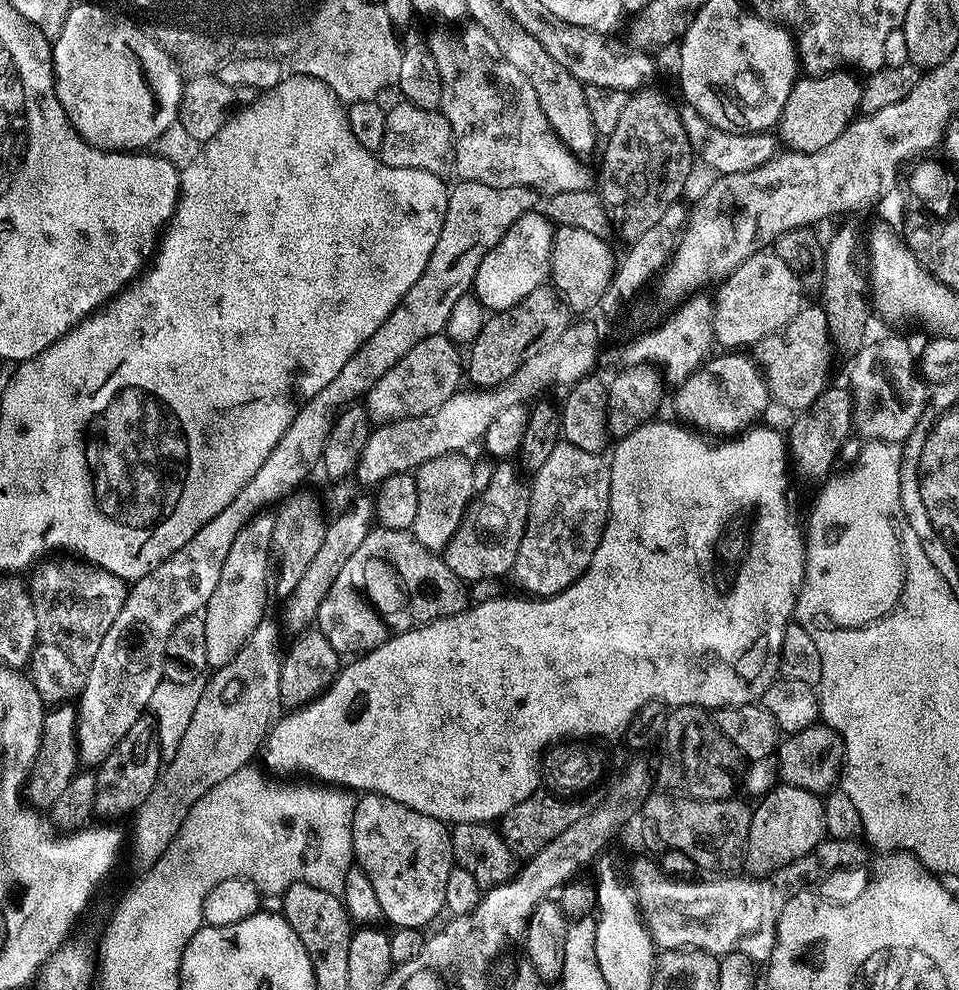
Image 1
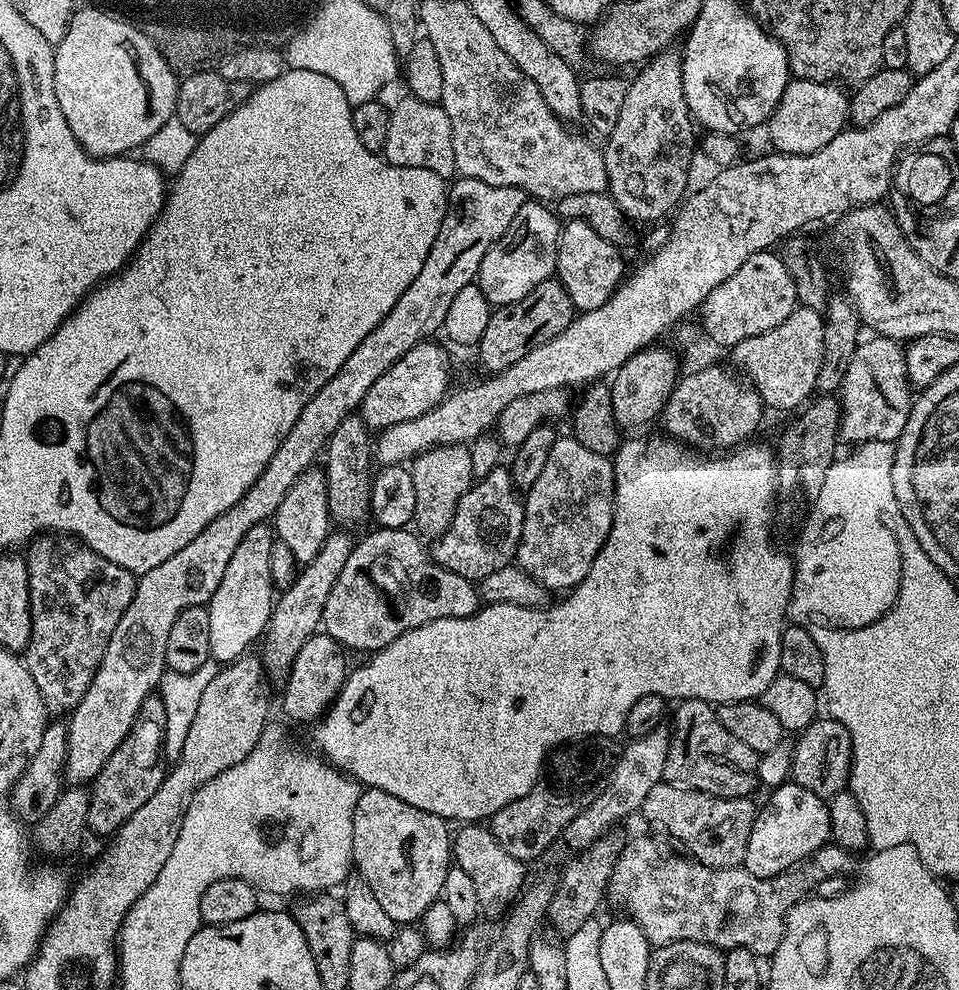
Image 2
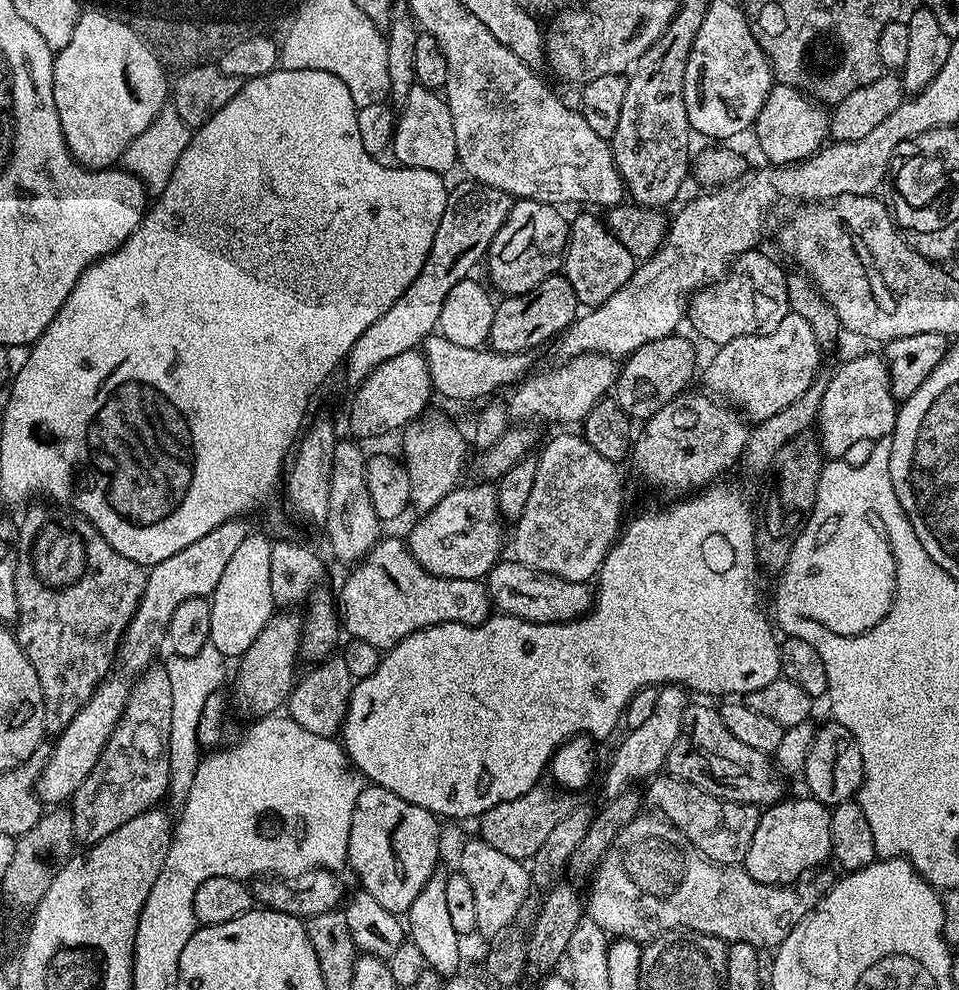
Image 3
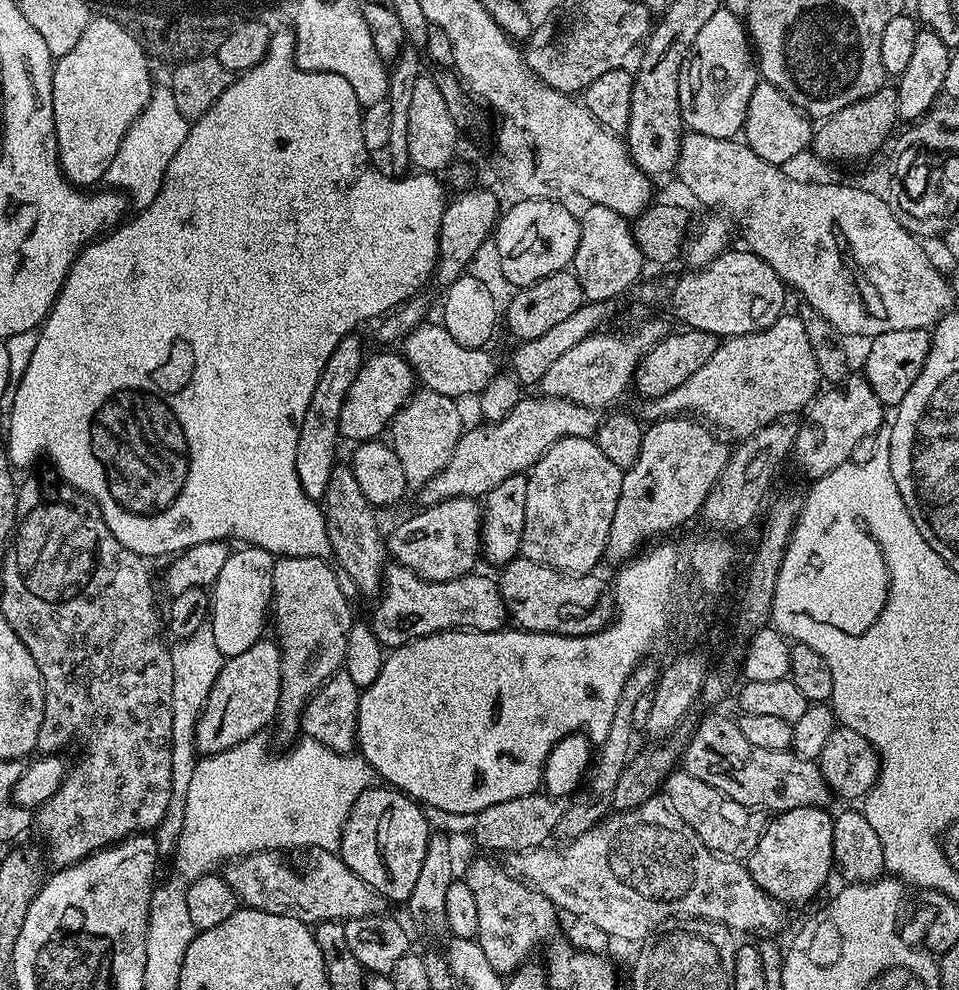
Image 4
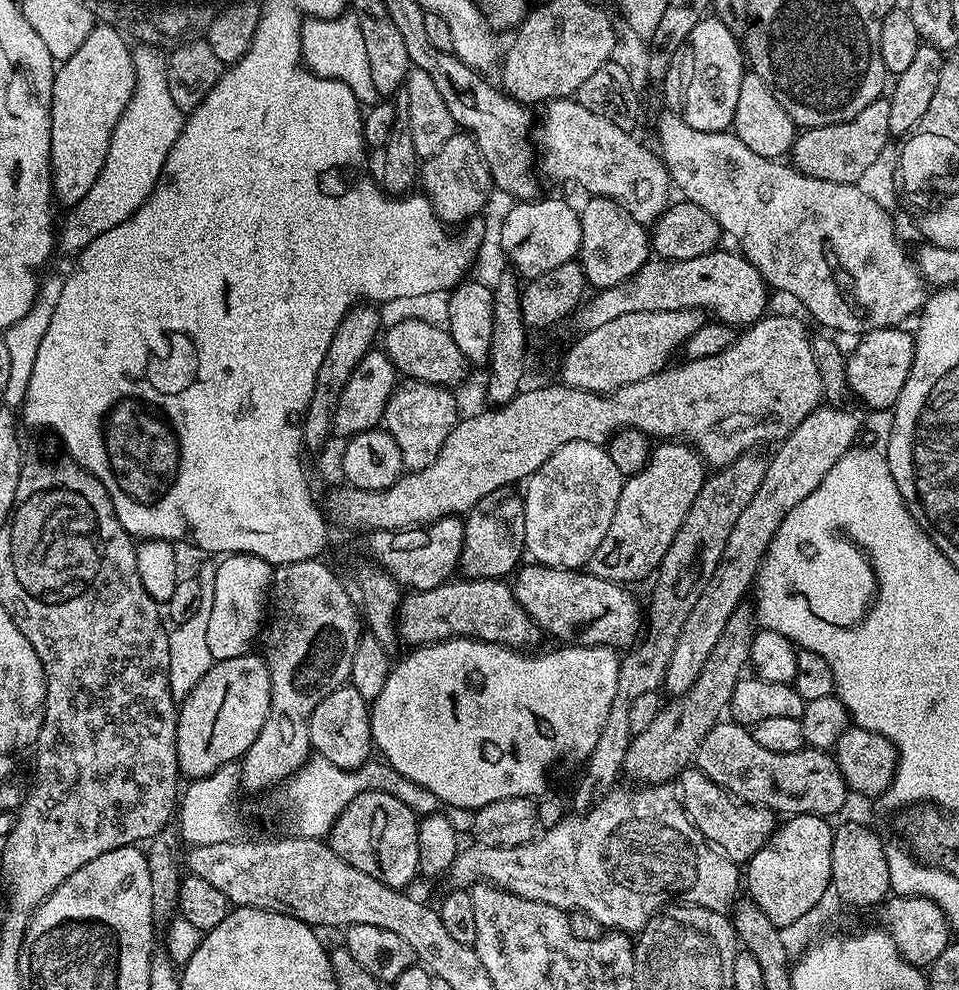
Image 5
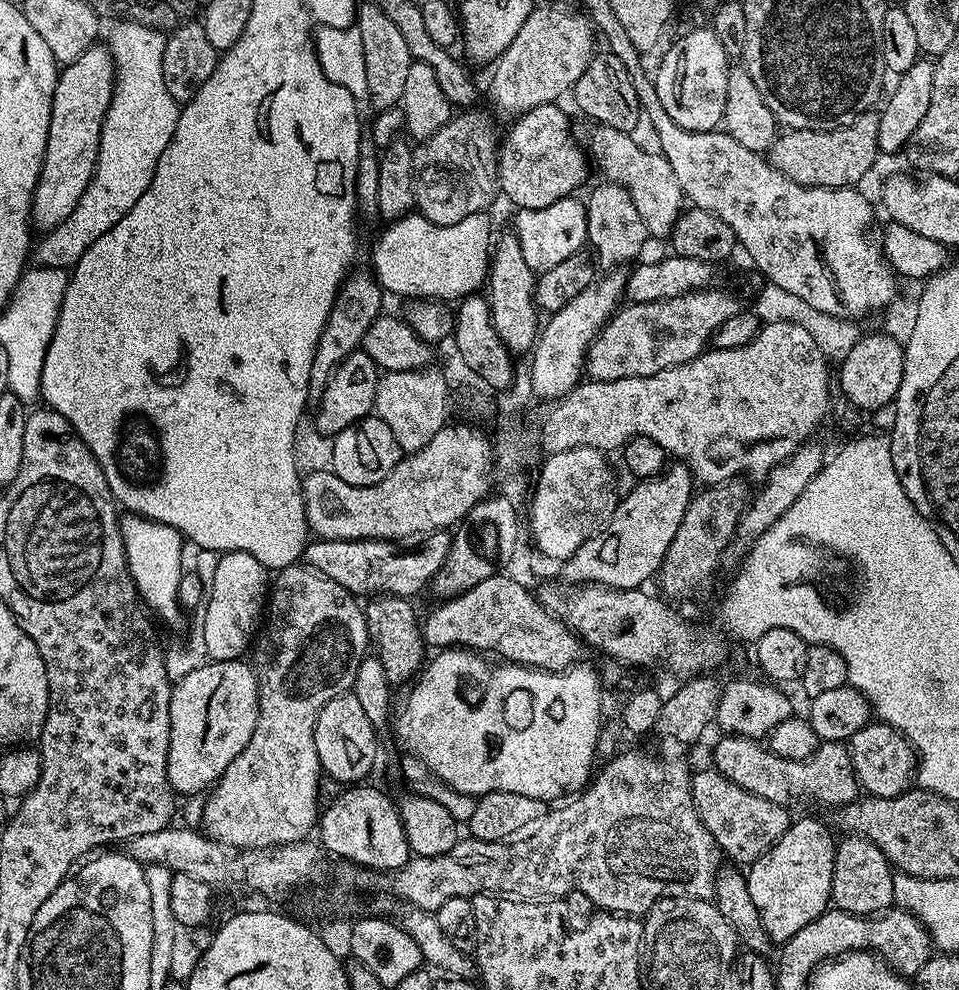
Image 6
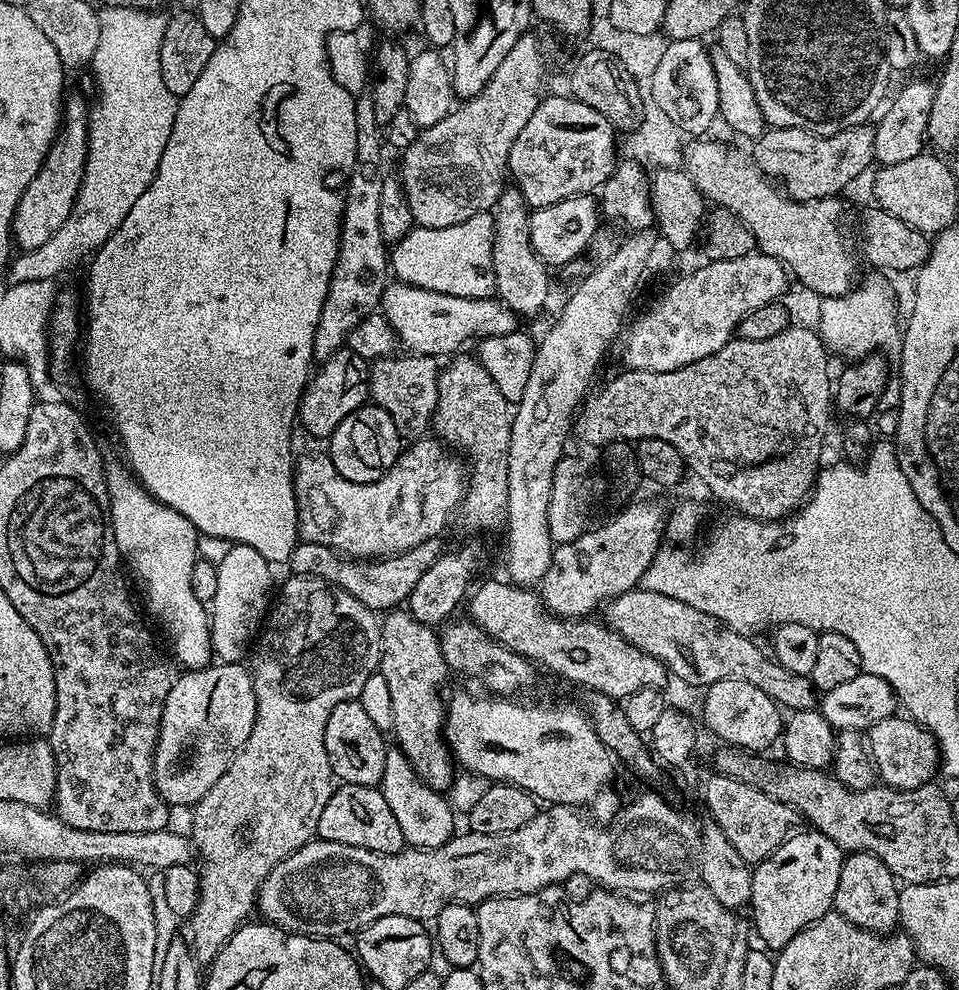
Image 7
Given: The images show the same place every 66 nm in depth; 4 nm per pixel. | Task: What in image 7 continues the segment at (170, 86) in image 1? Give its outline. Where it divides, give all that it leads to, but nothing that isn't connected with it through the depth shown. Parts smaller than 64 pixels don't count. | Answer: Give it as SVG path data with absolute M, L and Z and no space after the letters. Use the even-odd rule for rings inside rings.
M69 95L62 105L60 128L56 131L54 142L30 186L22 194L12 219L12 239L17 249L29 252L38 250L70 218L70 210L82 182L88 153L88 113L89 101L80 96Z

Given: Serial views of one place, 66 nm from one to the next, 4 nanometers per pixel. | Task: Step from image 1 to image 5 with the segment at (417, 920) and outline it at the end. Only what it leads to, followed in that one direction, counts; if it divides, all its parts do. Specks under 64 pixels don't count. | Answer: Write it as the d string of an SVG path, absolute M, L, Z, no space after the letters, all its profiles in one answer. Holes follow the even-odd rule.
M373 790L358 794L354 802L338 814L330 843L338 858L350 862L350 866L362 870L362 874L370 874L370 878L378 878L378 882L386 886L404 890L417 879L420 871L419 826L417 813L406 806L406 802L389 792Z

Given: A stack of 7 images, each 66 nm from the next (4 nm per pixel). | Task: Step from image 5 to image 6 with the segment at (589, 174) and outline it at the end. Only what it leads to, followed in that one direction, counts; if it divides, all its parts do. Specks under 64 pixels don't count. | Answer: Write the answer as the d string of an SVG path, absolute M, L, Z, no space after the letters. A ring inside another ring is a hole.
M596 124L588 136L587 151L591 159L604 171L603 179L613 184L622 184L630 196L634 198L634 206L642 222L646 222L649 237L671 237L672 227L678 222L686 199L677 175L671 169L670 162L659 151L647 152L639 148L629 133L614 130L605 124Z

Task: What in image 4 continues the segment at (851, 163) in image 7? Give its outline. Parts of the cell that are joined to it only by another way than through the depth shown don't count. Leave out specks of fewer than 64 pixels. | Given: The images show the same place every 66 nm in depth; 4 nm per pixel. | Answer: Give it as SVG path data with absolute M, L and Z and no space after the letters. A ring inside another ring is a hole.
M885 86L846 106L846 110L838 110L838 114L827 117L824 124L815 129L810 145L810 152L813 152L820 160L829 160L832 164L848 164L851 160L864 160L872 156L887 140L892 132L892 127L898 124L898 98L895 87Z

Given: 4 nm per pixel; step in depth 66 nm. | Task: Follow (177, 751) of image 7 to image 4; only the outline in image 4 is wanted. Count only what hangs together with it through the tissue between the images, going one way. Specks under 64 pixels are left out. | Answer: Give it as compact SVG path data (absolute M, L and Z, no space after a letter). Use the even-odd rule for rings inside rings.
M261 638L250 650L237 656L229 656L221 666L221 672L209 692L207 704L203 708L196 726L196 751L201 757L214 756L230 750L252 736L261 735L264 727L271 725L276 718L280 705L280 687L282 686L282 666L280 665L280 646L275 639Z

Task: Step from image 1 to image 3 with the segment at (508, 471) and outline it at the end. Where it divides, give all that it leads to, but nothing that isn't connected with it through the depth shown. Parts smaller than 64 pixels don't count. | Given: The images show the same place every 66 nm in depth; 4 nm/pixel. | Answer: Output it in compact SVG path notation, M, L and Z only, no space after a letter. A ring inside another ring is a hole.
M484 482L488 484L468 484L465 483L463 486L458 486L446 498L442 498L442 502L438 506L434 506L434 510L423 513L419 517L420 521L409 530L408 536L406 535L406 543L408 549L411 550L413 558L419 562L421 568L425 568L430 574L435 576L441 576L442 578L450 578L451 580L478 580L483 581L487 577L488 571L494 567L501 559L502 553L500 553L500 547L505 547L506 544L506 532L504 536L504 524L505 521L502 519L502 513L498 506L498 498L496 497L496 486L492 482Z

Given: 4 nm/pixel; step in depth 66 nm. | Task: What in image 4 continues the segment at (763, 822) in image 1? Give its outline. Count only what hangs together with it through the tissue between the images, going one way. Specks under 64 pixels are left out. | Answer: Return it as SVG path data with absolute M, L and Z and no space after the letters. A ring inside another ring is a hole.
M795 808L785 812L777 812L764 825L764 833L754 846L752 855L746 861L748 872L754 882L768 896L780 901L785 906L800 904L808 900L828 880L828 875L833 875L832 843L834 842L834 826L832 825L833 813L824 808Z

